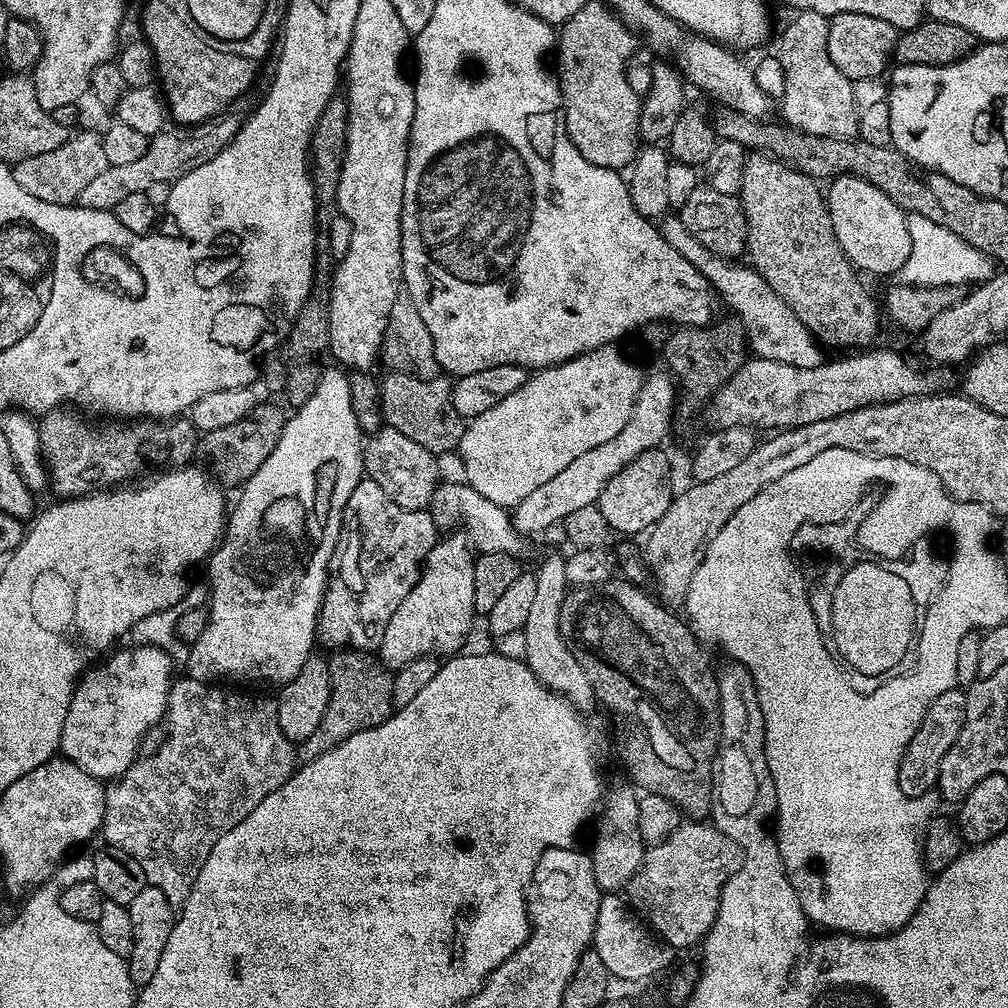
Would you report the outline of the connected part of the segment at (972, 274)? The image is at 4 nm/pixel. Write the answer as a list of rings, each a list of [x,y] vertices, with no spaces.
[[[907,213],[910,238],[915,241],[914,265],[920,275],[921,285],[932,287],[975,285],[977,282],[989,280],[994,275],[994,261],[982,250],[970,246],[958,234],[946,230],[946,226],[938,226],[938,222],[930,222],[930,218],[922,218],[922,214]]]

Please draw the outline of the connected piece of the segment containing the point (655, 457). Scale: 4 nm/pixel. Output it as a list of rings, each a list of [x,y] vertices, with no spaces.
[[[651,448],[646,450],[646,454],[638,454],[630,466],[618,470],[618,474],[606,482],[598,507],[613,533],[622,532],[618,534],[632,538],[636,536],[635,532],[647,533],[660,521],[662,514],[666,514],[673,495],[672,464],[664,450]]]

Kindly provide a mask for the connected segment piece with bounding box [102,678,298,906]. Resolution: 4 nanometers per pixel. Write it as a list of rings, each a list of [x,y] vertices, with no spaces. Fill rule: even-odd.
[[[173,679],[172,689],[168,695],[166,713],[168,737],[157,746],[156,752],[150,753],[149,756],[141,755],[128,767],[126,774],[117,776],[105,787],[104,823],[102,825],[102,836],[108,839],[105,841],[113,848],[126,850],[126,854],[130,854],[130,858],[134,858],[134,862],[138,862],[138,866],[142,866],[145,881],[151,887],[162,890],[162,894],[166,894],[166,898],[174,906],[183,906],[186,902],[210,850],[214,850],[214,842],[218,842],[218,838],[222,838],[222,834],[234,830],[234,826],[238,826],[238,822],[242,822],[242,818],[246,818],[246,814],[250,814],[250,810],[254,810],[254,806],[258,806],[258,802],[262,802],[262,798],[266,798],[266,794],[274,794],[274,790],[278,790],[278,786],[286,783],[298,767],[297,745],[290,738],[286,738],[286,734],[282,734],[282,726],[278,722],[276,700],[273,697],[247,696],[244,692],[231,692],[228,689],[231,687],[228,686],[213,686],[204,684],[200,680],[183,679]]]

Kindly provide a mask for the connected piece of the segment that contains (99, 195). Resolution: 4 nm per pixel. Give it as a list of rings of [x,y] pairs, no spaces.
[[[221,114],[209,120],[203,120],[201,124],[185,124],[177,127],[175,129],[177,132],[165,130],[151,137],[146,154],[142,154],[142,158],[122,166],[108,166],[106,170],[102,170],[102,174],[97,174],[82,190],[78,201],[79,207],[108,214],[118,206],[118,202],[122,202],[122,198],[127,198],[129,194],[147,193],[154,182],[171,184],[172,181],[190,174],[190,170],[198,170],[198,166],[210,162],[210,158],[214,158],[214,154],[221,152],[240,131],[241,117],[232,115]]]

